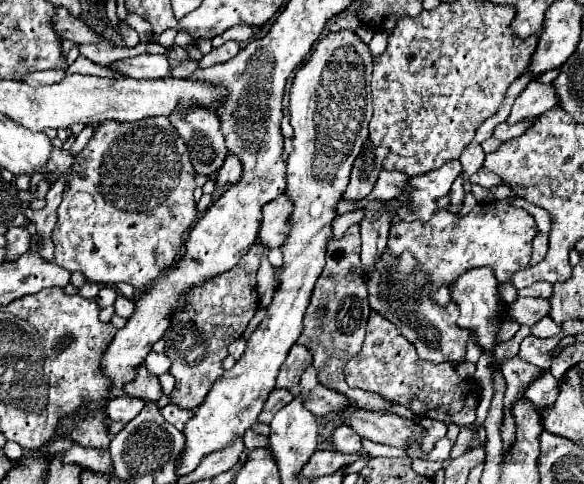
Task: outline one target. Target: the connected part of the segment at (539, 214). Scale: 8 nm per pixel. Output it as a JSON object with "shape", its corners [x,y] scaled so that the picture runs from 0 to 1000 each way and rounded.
{"shape":[[[882,409],[870,413],[877,424],[896,430],[897,434],[904,436],[914,450],[921,473],[926,479],[940,481],[943,473],[943,448],[940,440],[923,428],[918,426],[896,409]]]}

